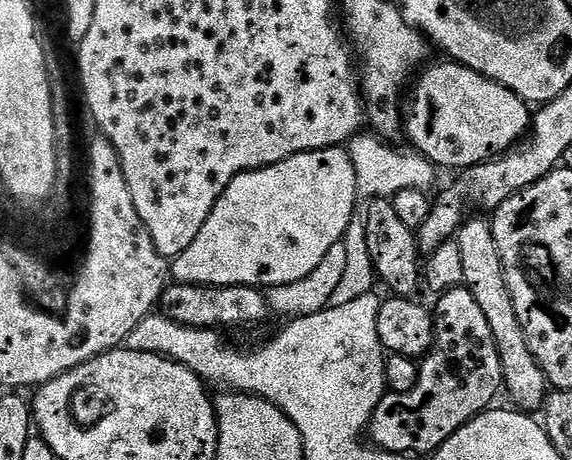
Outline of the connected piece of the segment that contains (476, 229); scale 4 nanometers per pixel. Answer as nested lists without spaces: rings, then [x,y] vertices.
[[[465,218],[454,236],[459,256],[462,257],[463,286],[474,293],[474,301],[478,301],[482,313],[486,313],[486,322],[494,332],[494,345],[498,345],[498,357],[502,361],[506,395],[508,391],[519,410],[525,413],[539,412],[550,394],[548,378],[544,375],[542,365],[538,365],[534,353],[530,353],[530,345],[526,345],[526,333],[518,321],[518,313],[514,313],[514,301],[506,285],[506,273],[502,269],[502,257],[498,253],[498,241],[494,241],[491,222],[487,218],[472,218]]]

